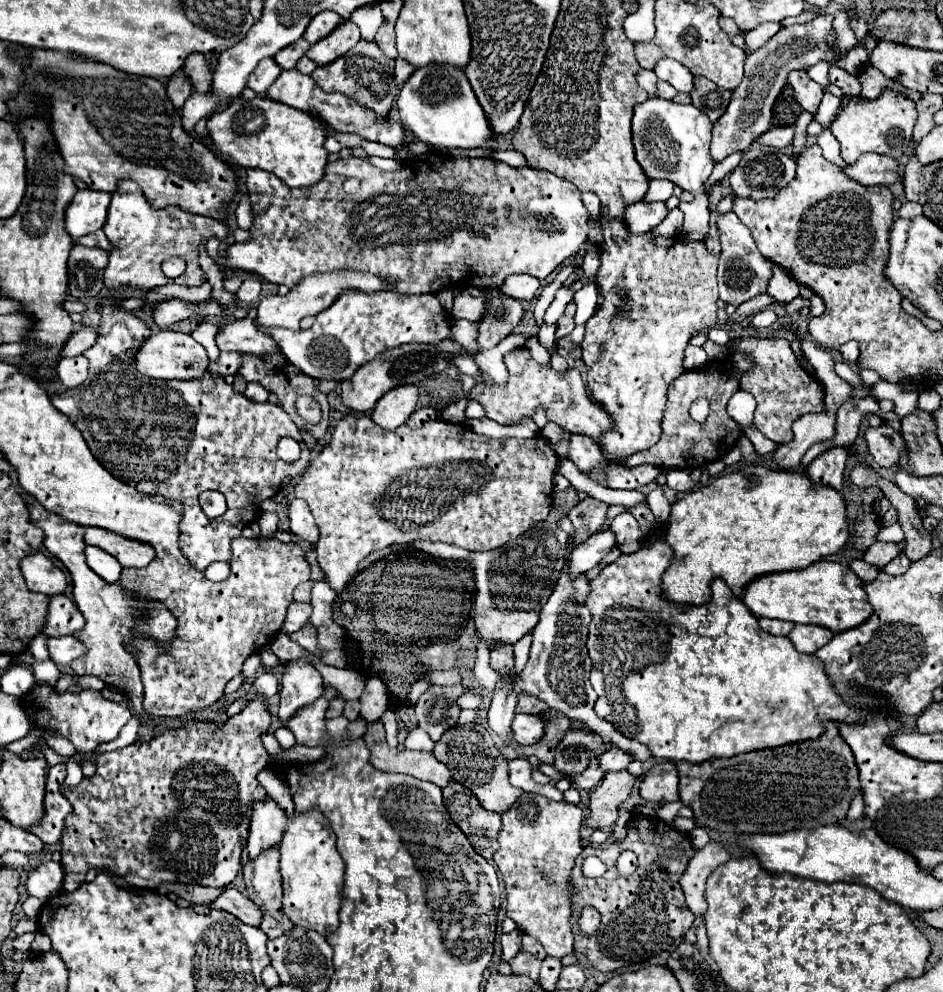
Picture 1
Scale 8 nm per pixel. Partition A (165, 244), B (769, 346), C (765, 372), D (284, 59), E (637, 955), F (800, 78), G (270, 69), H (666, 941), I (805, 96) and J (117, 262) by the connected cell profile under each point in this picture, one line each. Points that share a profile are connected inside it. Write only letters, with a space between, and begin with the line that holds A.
A J
B C
D
E H
F I
G

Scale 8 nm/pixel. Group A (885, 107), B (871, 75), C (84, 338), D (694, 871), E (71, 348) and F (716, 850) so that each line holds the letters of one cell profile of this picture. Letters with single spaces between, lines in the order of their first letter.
A
B
C E
D F

